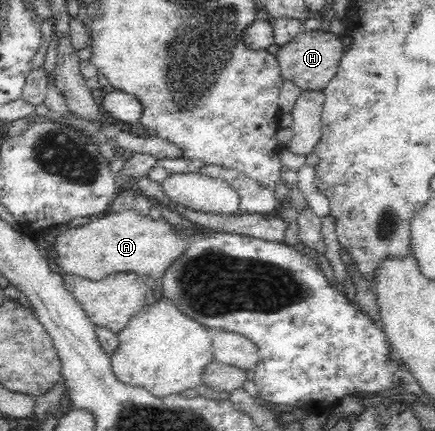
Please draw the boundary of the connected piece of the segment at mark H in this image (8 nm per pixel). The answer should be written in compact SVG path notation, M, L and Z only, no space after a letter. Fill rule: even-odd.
M324 26L317 31L305 30L297 35L297 38L280 46L276 60L280 66L282 78L292 81L301 90L322 90L337 73L342 56L347 51L340 38Z

